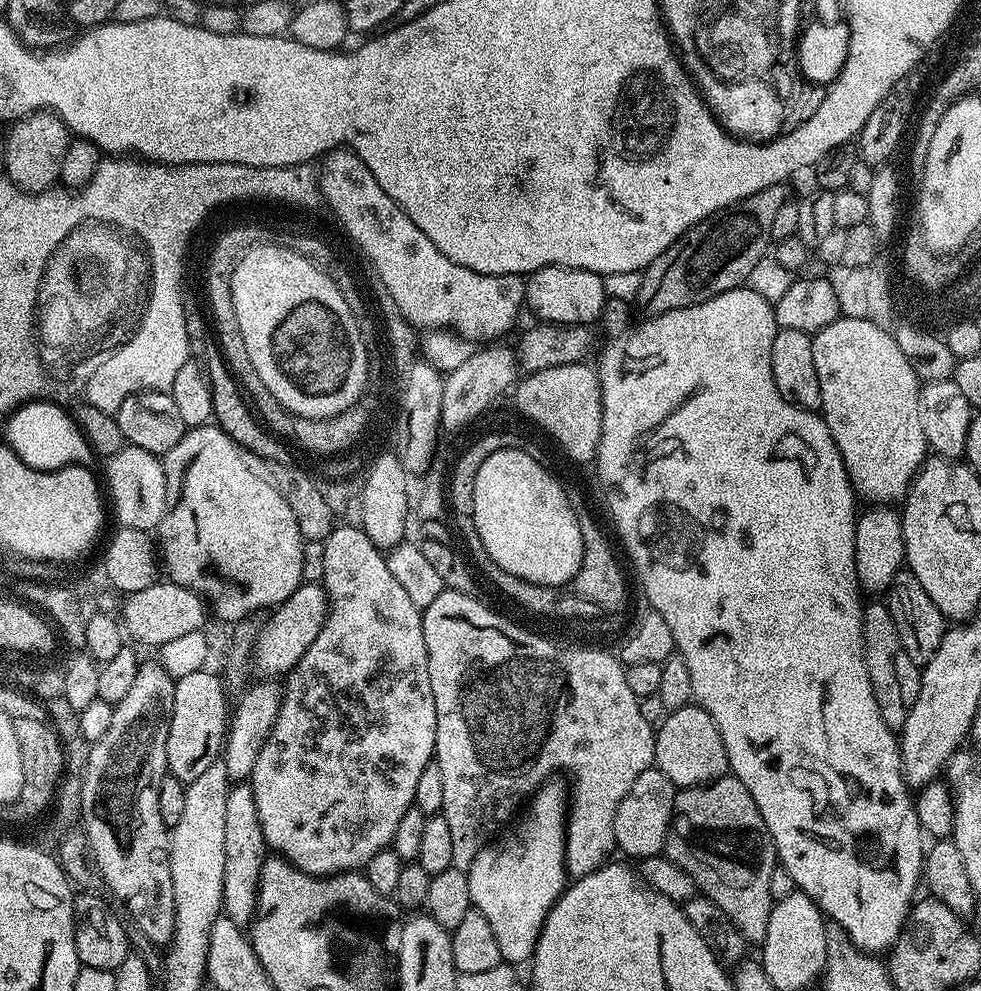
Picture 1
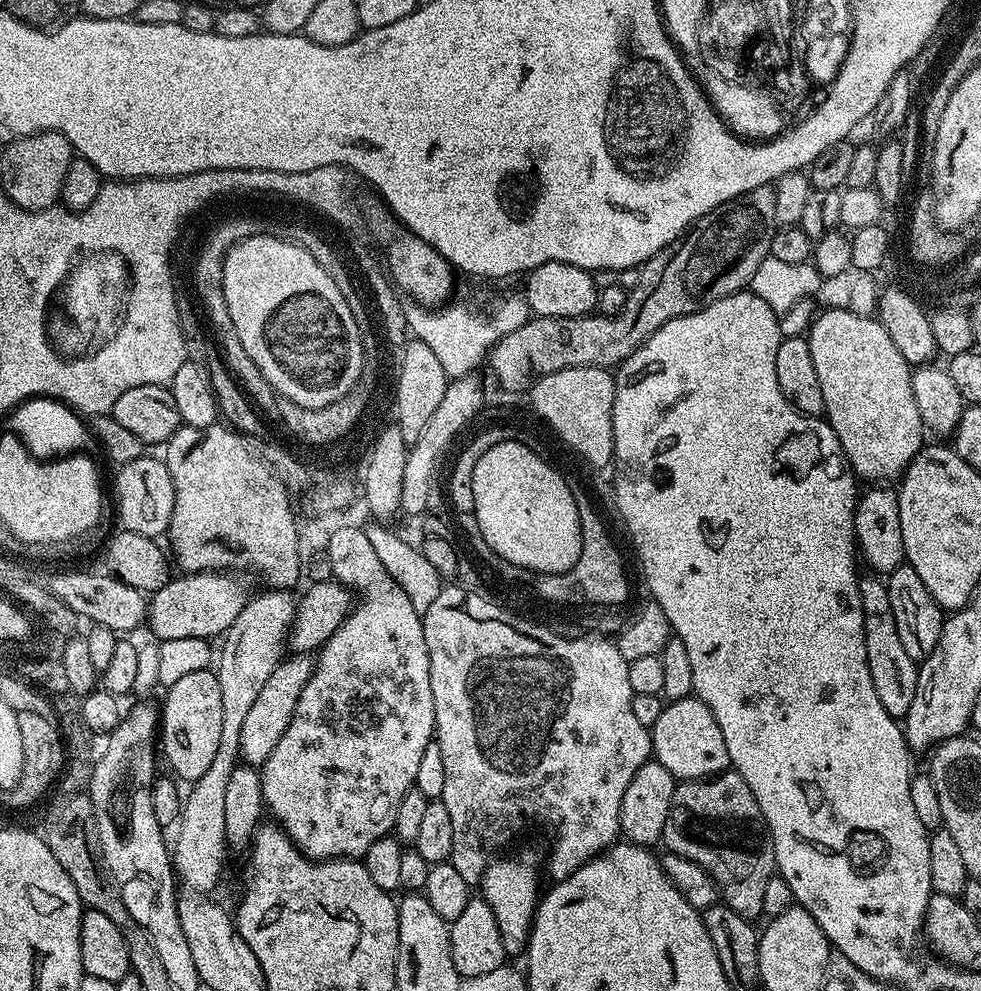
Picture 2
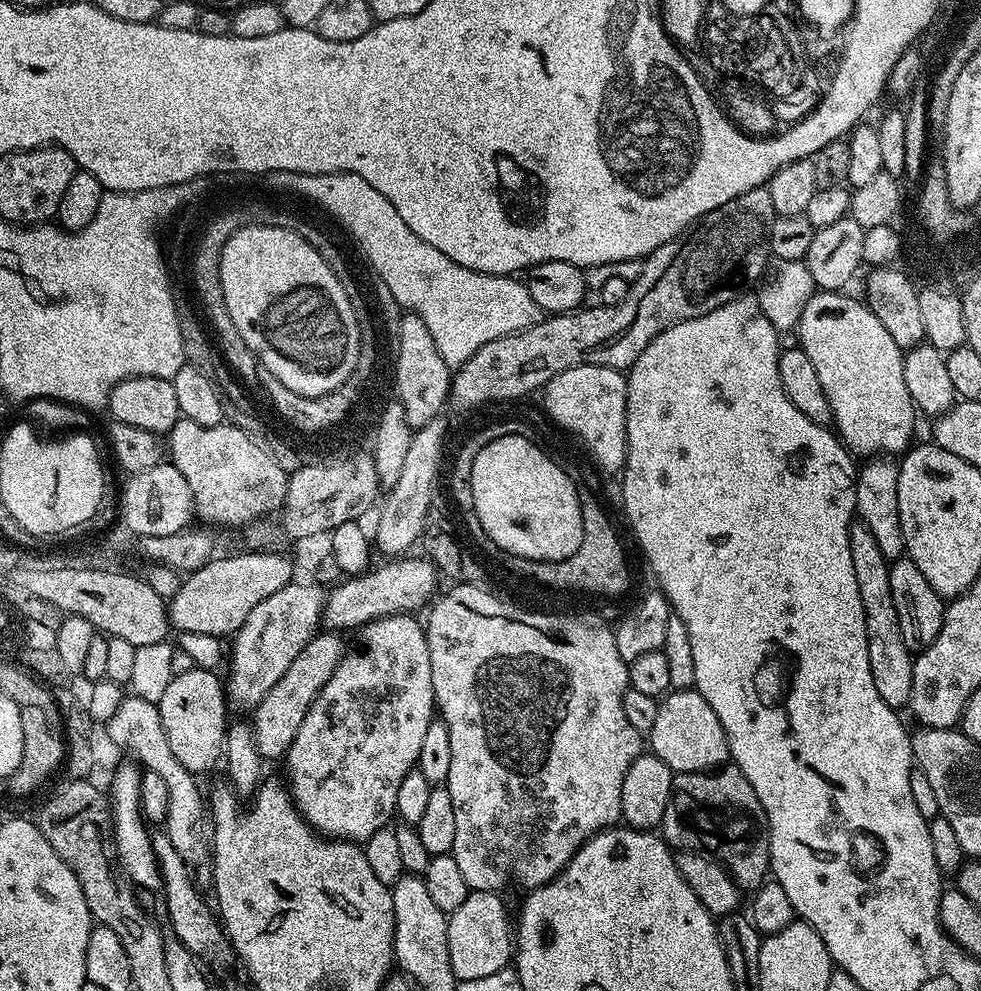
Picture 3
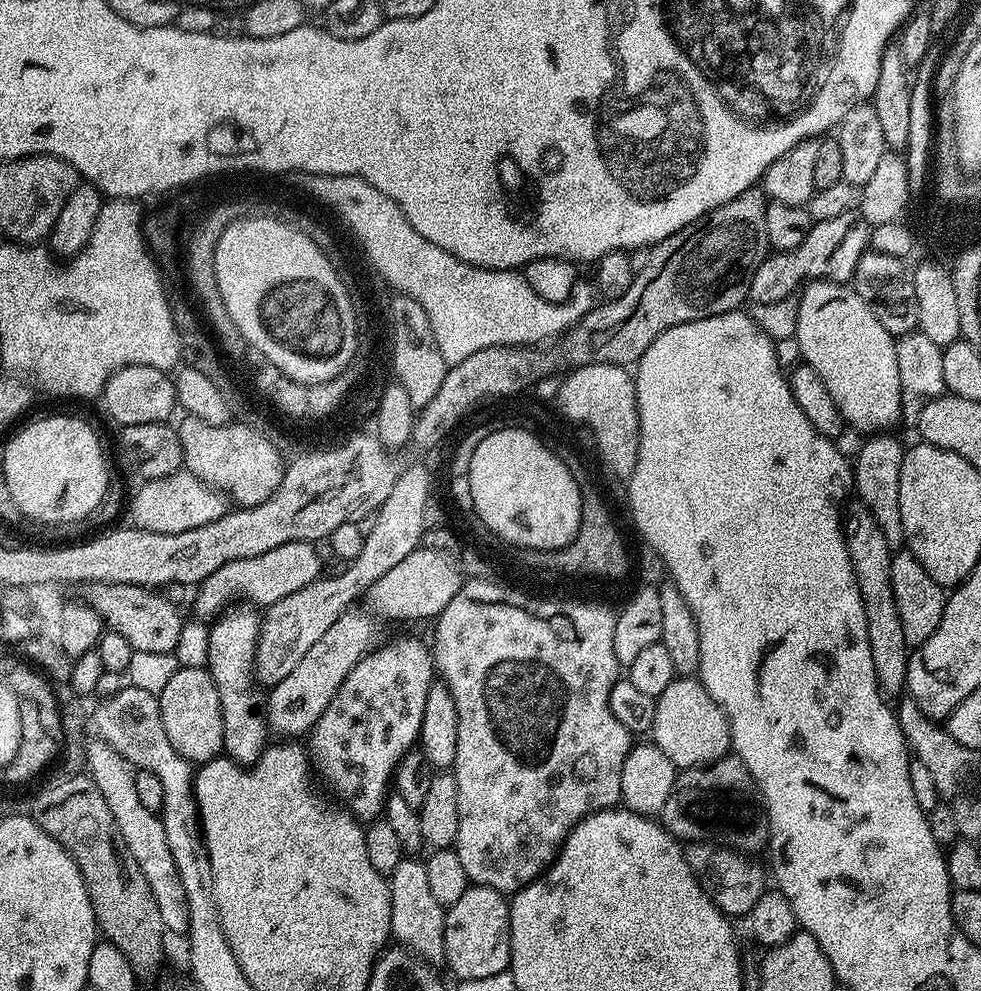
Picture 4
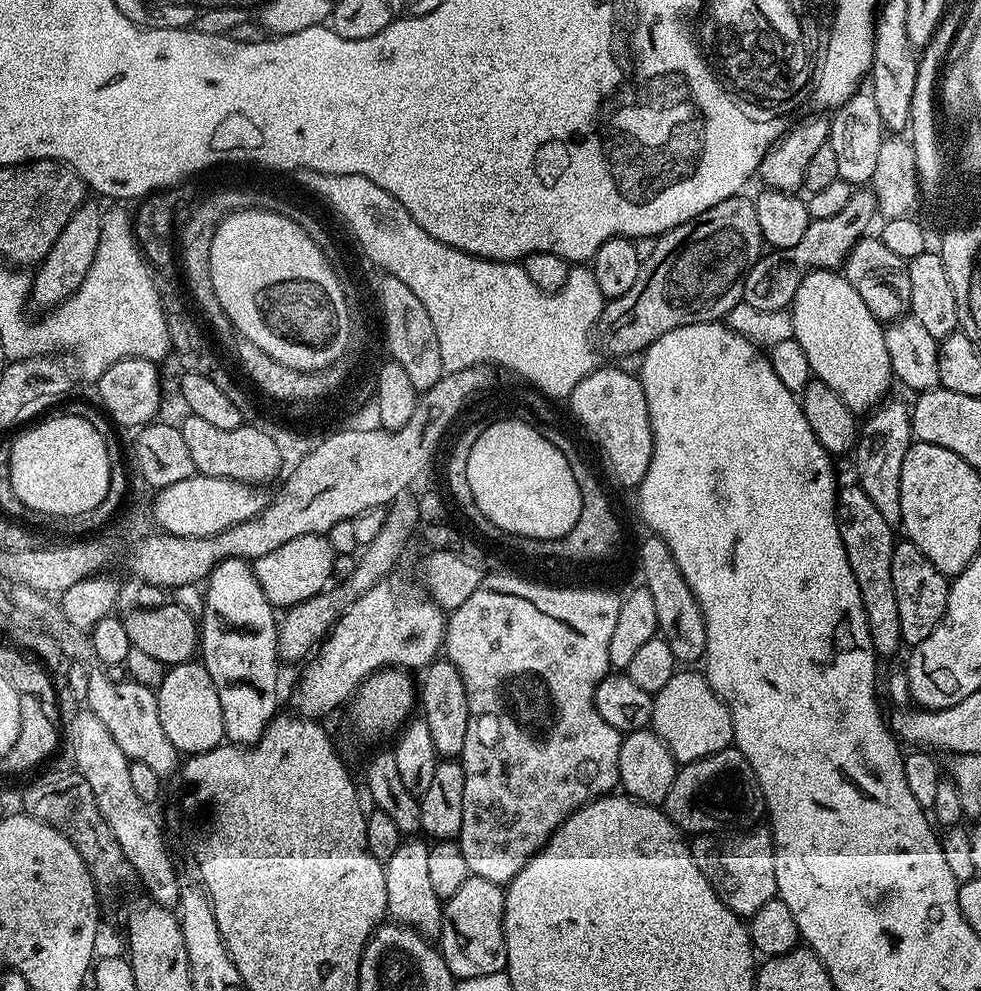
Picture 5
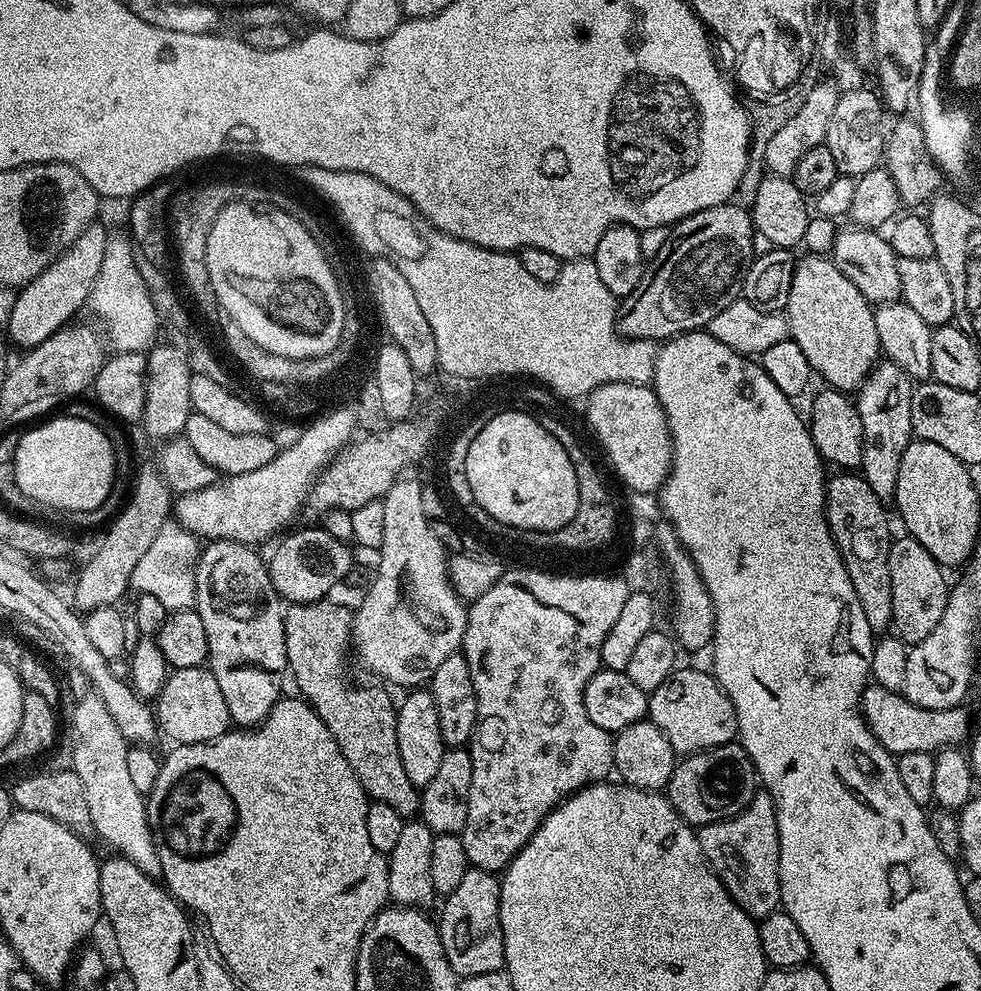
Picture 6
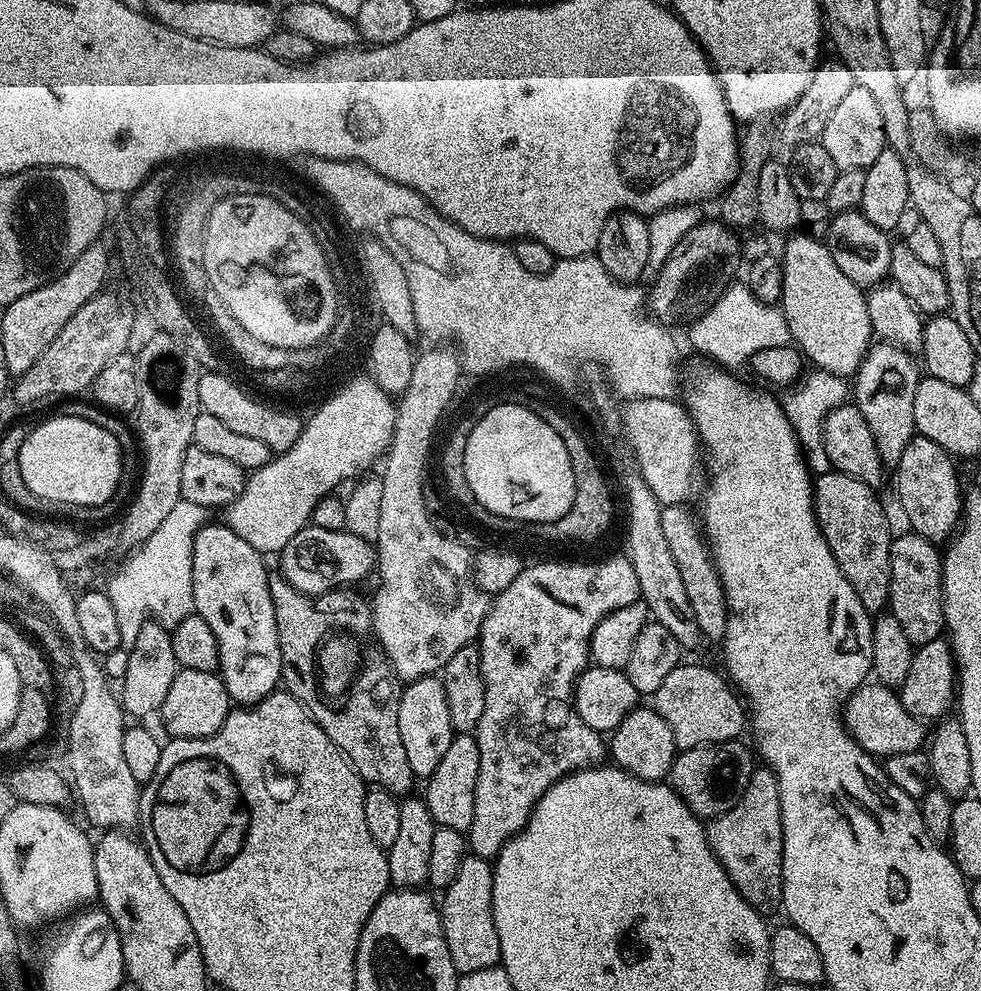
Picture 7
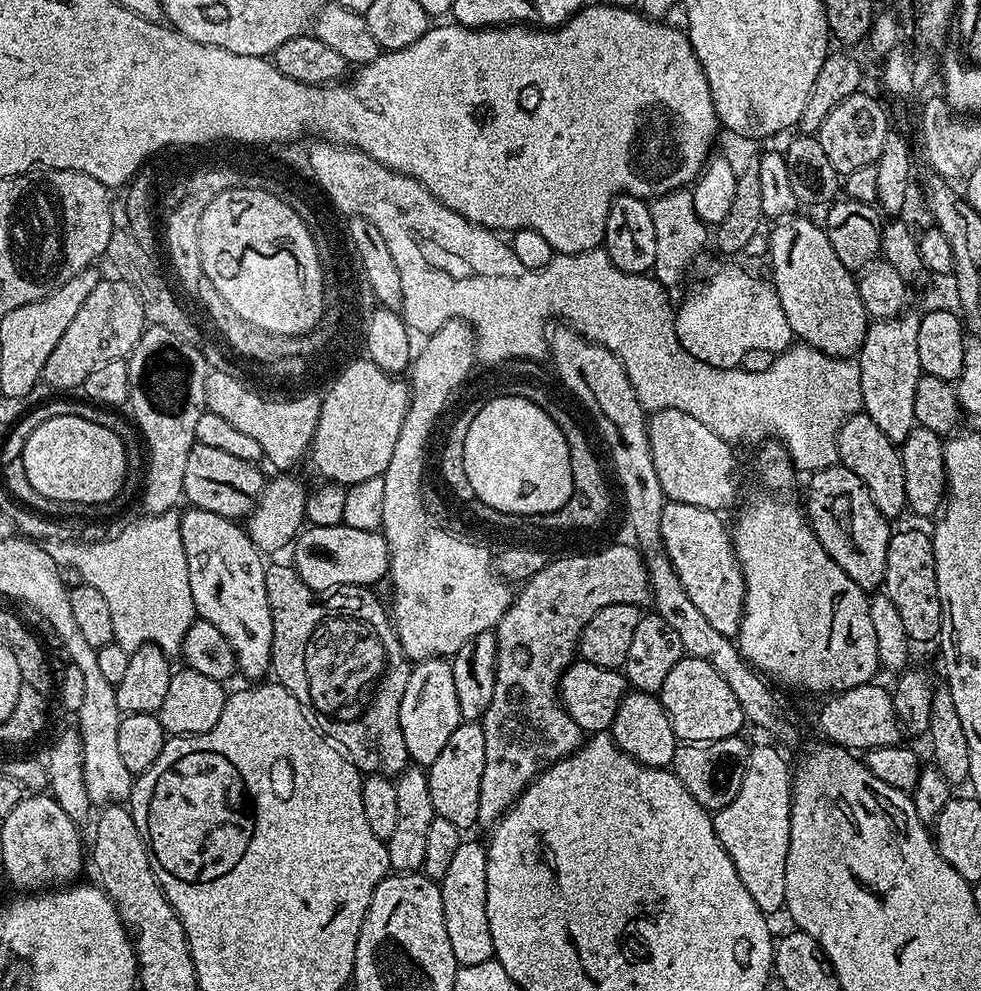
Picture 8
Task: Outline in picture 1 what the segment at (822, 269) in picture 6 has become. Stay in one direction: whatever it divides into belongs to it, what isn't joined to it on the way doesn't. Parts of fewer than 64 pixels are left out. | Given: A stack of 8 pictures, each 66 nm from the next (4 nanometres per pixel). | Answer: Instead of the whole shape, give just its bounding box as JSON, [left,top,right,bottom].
[812,316,930,506]

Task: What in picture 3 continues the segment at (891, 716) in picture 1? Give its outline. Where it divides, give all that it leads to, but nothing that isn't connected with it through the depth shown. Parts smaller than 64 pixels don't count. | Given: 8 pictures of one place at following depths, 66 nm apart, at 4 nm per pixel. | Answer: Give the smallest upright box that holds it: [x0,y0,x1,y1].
[848,522,914,710]

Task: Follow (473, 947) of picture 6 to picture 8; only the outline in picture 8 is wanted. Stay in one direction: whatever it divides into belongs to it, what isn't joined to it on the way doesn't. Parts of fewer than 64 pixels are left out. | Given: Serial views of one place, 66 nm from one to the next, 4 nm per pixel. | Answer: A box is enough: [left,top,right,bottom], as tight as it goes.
[439,839,496,968]

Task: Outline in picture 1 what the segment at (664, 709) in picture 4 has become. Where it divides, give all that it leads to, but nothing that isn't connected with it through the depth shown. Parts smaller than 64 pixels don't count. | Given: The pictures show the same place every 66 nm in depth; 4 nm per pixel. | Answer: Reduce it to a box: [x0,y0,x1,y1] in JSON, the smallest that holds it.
[654,703,729,789]

